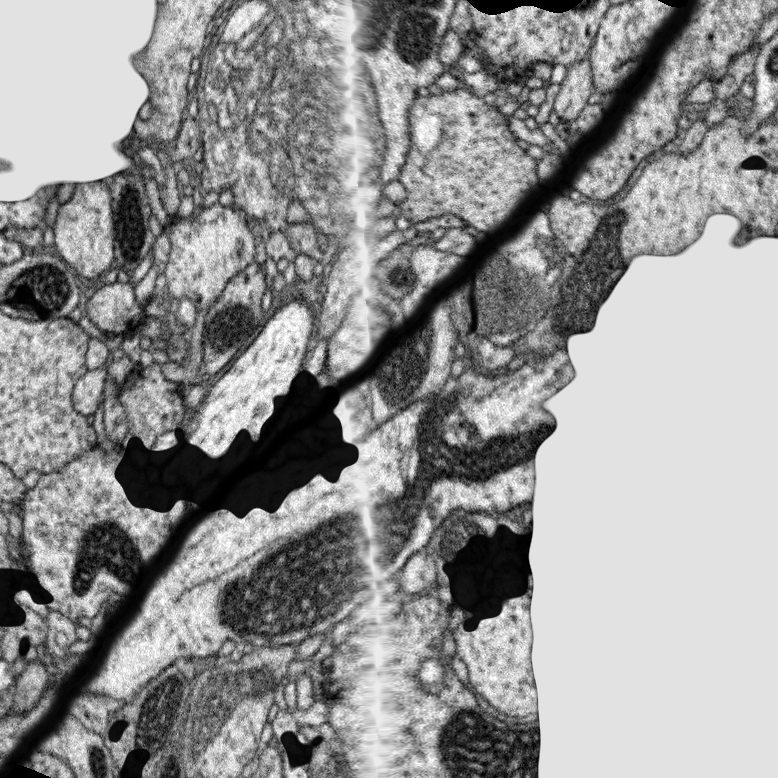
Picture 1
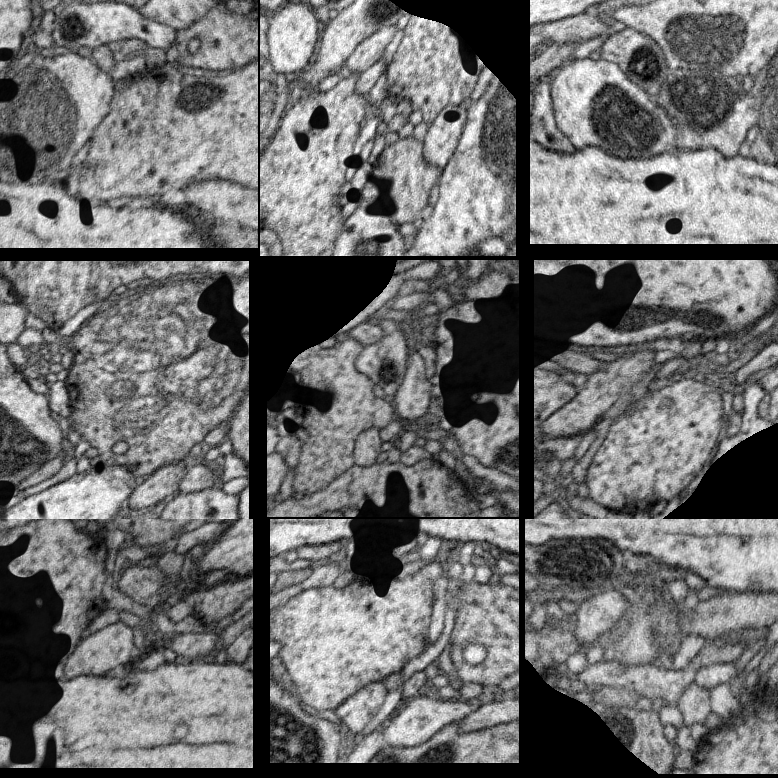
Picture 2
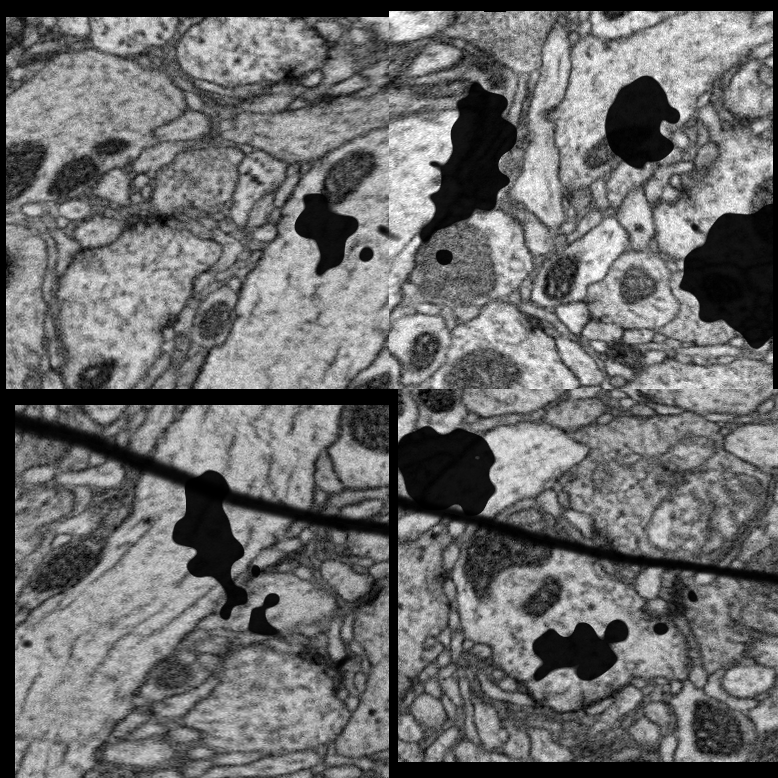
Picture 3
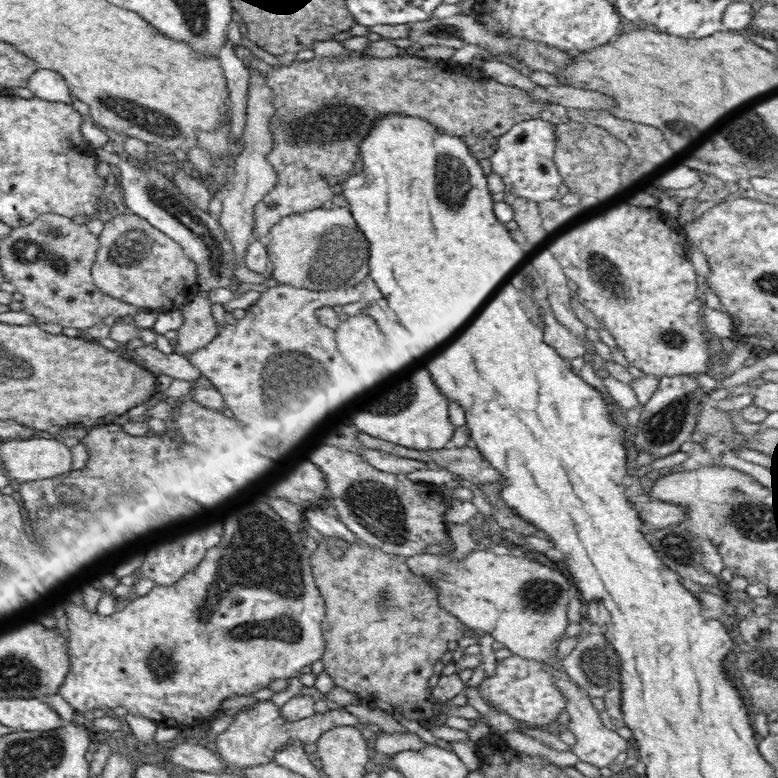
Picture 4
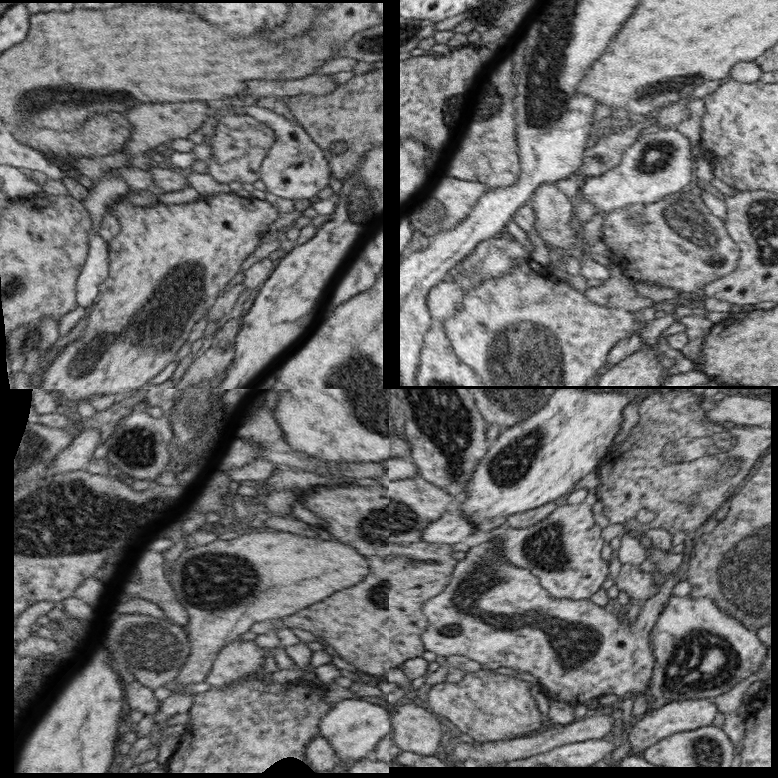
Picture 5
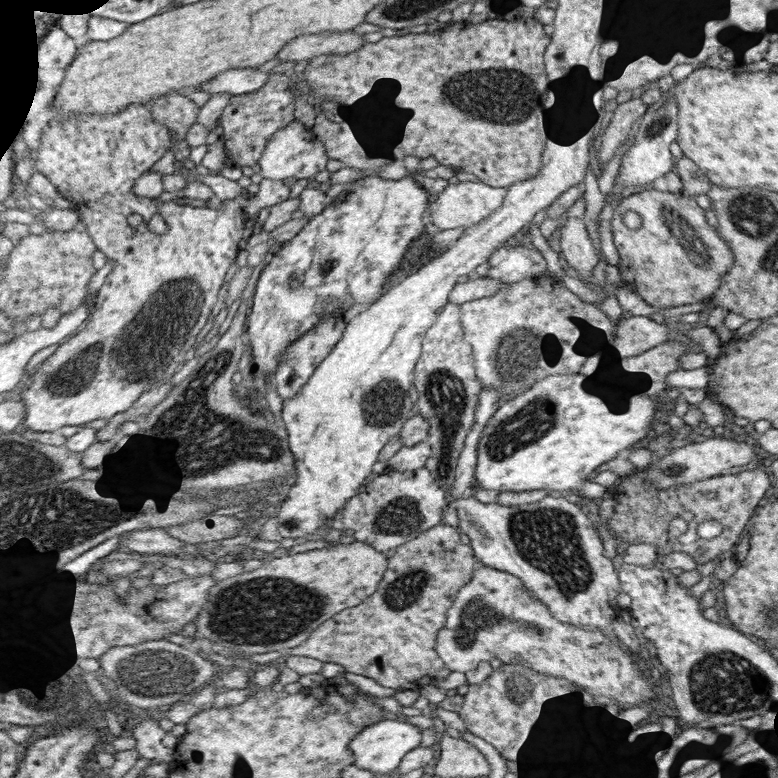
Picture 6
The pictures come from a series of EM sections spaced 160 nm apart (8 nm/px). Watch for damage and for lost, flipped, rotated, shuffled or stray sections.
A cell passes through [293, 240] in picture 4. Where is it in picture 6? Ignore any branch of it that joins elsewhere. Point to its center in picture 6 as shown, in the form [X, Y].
[462, 204]

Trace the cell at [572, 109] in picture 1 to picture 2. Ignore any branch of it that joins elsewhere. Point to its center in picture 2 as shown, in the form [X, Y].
[440, 141]

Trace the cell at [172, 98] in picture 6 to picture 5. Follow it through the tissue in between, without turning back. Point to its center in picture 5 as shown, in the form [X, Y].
[156, 124]

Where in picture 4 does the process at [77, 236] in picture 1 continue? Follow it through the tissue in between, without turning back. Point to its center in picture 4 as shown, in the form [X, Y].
[253, 613]

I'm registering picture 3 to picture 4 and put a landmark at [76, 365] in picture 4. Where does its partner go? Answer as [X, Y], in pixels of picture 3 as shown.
[699, 385]

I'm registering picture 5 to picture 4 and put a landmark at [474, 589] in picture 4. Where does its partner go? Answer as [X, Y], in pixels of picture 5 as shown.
[278, 573]

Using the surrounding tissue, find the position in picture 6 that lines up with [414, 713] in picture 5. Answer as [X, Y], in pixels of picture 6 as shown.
[447, 737]

